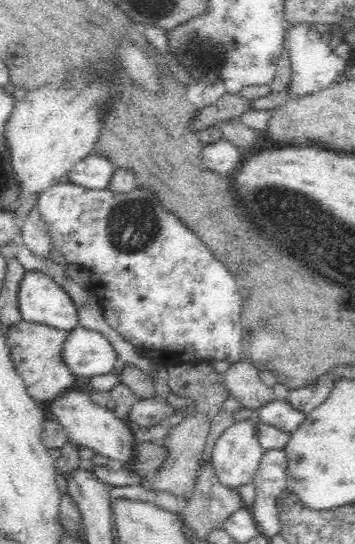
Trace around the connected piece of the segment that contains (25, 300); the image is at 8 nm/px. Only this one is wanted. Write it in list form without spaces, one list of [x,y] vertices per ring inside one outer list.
[[[26,270],[19,286],[19,310],[23,320],[45,323],[59,330],[75,330],[79,311],[73,297],[49,275]]]

